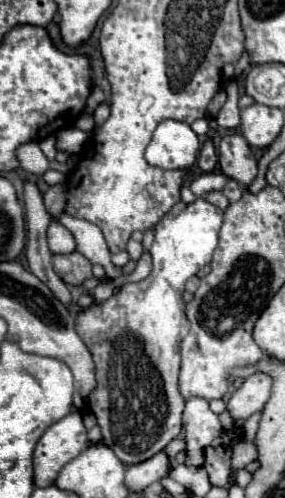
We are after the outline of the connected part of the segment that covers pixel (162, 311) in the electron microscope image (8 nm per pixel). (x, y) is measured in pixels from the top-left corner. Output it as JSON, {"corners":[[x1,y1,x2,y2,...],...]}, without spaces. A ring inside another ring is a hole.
{"corners":[[197,198,193,204,177,202,177,206,173,206,173,210,169,210,169,214,165,214,165,218,161,218,161,222,155,226,155,240,151,246,151,274,141,282,125,284,119,294,111,296,103,304,91,306,77,314,75,330,93,356,97,378,97,388,89,394,87,404,101,428,101,444,111,448,115,456,127,466,153,458,181,434,181,412,185,408,185,400,177,388,179,344,189,332,183,290,185,282,211,262,213,250,217,248,217,234,221,224,223,210,209,204,207,200]]}

